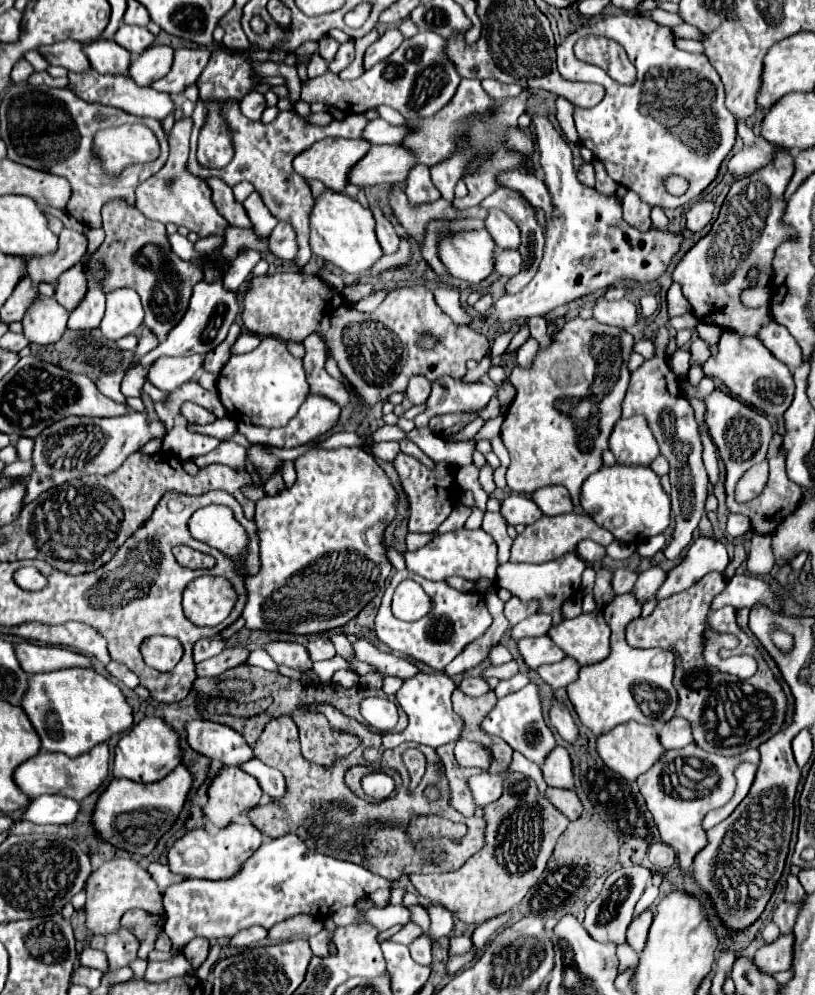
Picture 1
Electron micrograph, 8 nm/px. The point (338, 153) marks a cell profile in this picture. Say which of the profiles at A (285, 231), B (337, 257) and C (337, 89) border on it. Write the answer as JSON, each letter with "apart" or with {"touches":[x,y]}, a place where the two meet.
{"A":"apart","B":{"touches":[333,190]},"C":"apart"}

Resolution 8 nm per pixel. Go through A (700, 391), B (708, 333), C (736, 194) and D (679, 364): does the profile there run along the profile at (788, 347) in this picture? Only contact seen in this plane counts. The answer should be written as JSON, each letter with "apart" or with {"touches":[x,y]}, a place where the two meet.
{"A":"apart","B":"apart","C":{"touches":[762,327]},"D":"apart"}

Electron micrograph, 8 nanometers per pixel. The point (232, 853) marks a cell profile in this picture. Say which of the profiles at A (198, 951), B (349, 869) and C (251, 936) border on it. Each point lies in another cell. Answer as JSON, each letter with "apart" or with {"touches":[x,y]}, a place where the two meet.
{"A":"apart","B":{"touches":[229,876]},"C":"apart"}

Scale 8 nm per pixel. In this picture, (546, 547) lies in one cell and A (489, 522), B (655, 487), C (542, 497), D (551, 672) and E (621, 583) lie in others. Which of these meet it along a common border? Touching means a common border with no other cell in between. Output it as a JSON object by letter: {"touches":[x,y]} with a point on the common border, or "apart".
{"A":{"touches":[510,550]},"B":{"touches":[600,525]},"C":{"touches":[557,514]},"D":"apart","E":"apart"}

